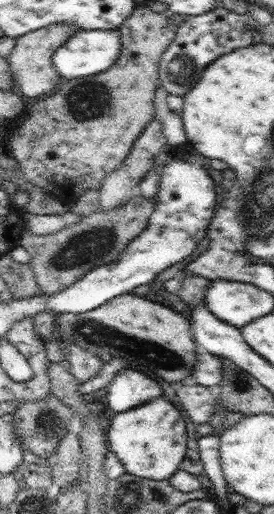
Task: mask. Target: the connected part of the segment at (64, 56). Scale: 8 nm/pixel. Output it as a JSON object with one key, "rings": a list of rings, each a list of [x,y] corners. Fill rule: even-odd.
{"rings":[[[78,29],[54,52],[52,57],[54,66],[64,81],[106,72],[116,64],[120,51],[121,41],[118,30]]]}

